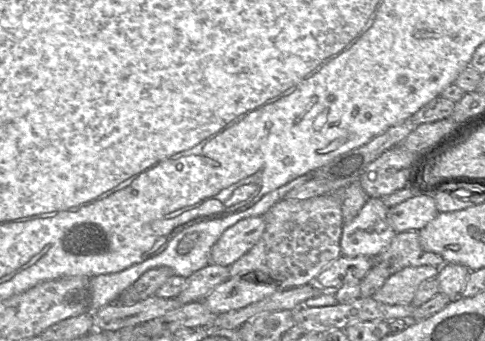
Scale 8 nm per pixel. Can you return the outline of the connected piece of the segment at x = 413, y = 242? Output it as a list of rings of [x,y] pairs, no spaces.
[[[417,230],[398,233],[390,245],[373,257],[374,265],[384,265],[390,275],[406,267],[432,266],[440,269],[446,262],[436,253],[424,250]]]

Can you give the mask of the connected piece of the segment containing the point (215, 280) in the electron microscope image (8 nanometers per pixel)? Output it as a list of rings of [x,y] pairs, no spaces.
[[[208,264],[186,278],[185,287],[176,299],[182,305],[201,301],[229,277],[229,266]]]

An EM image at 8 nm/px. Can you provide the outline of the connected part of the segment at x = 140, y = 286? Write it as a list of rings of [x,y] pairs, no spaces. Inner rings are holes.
[[[168,267],[153,268],[143,273],[139,279],[128,287],[116,302],[121,304],[133,304],[145,300],[155,294],[155,292],[174,275]]]

